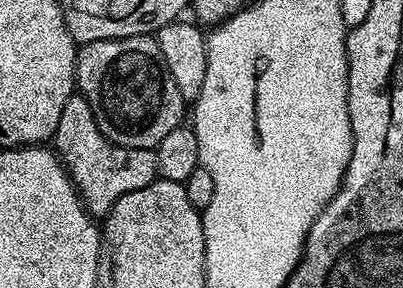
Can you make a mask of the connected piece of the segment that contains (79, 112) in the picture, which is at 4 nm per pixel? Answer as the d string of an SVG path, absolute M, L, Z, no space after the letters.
M78 93L71 95L69 101L65 101L65 109L61 109L61 121L57 121L53 136L53 150L67 168L83 206L95 217L105 217L122 195L133 193L133 189L145 189L145 185L154 183L159 174L154 150L122 147L109 141L105 133L101 133L89 101Z

